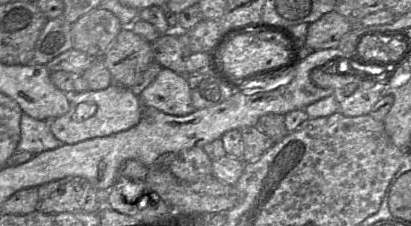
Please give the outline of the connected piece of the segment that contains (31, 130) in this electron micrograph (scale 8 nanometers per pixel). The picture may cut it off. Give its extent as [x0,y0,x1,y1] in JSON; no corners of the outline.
[16,114,63,155]

